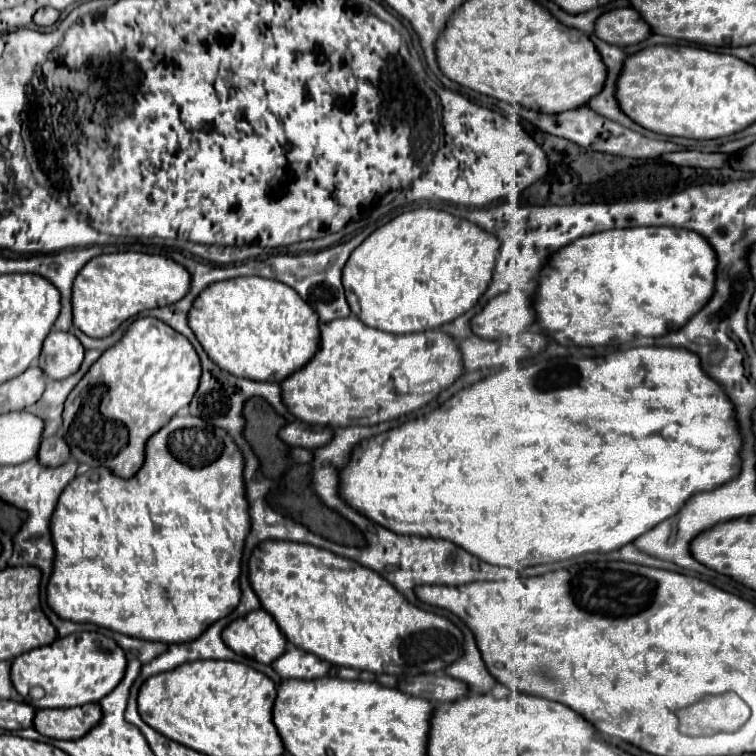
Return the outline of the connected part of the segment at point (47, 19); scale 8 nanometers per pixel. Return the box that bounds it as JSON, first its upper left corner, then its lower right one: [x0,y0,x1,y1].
[33,7,59,27]

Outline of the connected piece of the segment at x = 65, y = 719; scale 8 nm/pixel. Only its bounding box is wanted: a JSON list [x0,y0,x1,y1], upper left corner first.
[33,703,101,739]

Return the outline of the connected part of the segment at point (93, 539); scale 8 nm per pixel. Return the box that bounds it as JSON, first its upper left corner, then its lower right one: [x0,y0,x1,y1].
[47,415,251,643]

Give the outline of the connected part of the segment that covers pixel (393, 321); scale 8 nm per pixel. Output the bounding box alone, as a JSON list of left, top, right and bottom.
[343,209,499,333]

